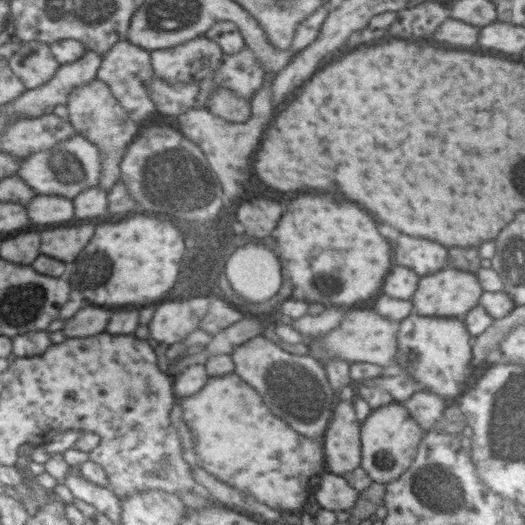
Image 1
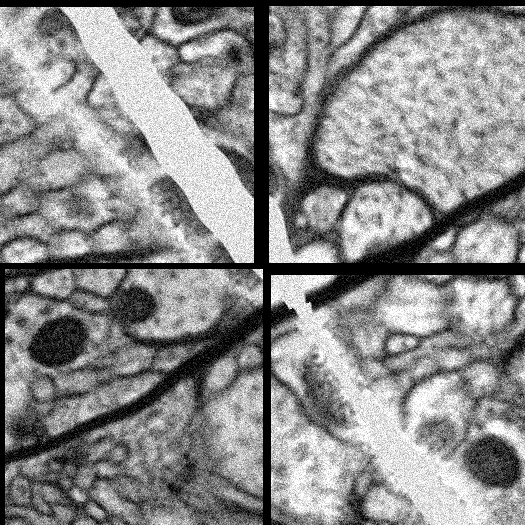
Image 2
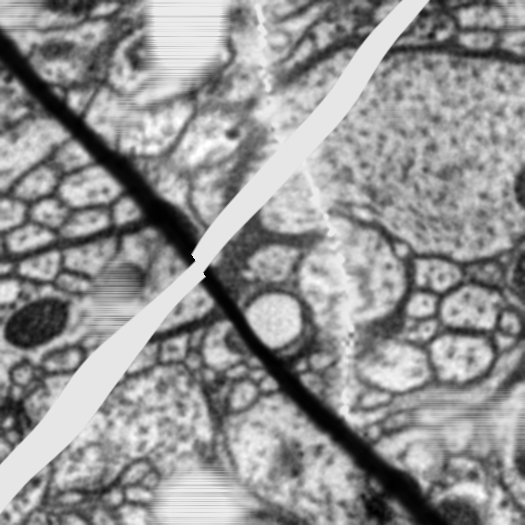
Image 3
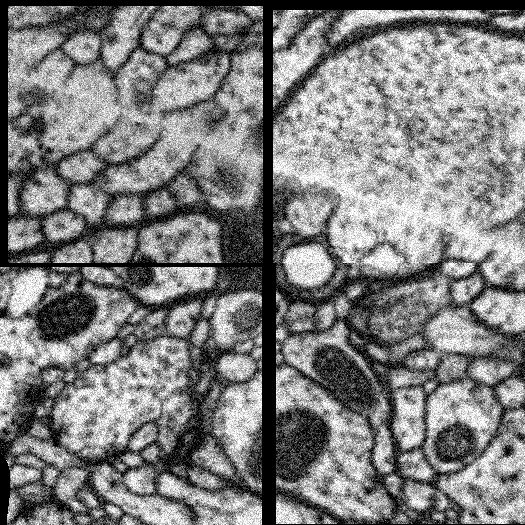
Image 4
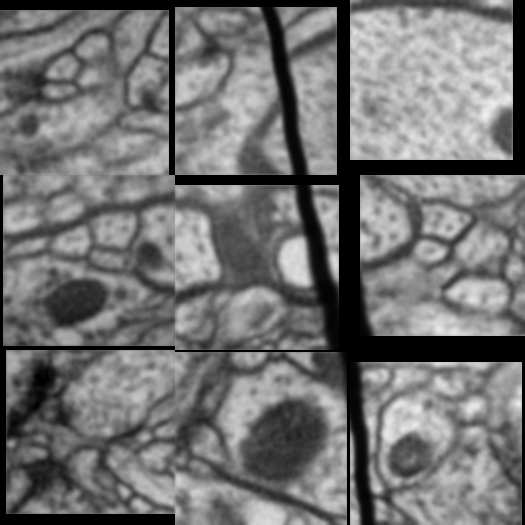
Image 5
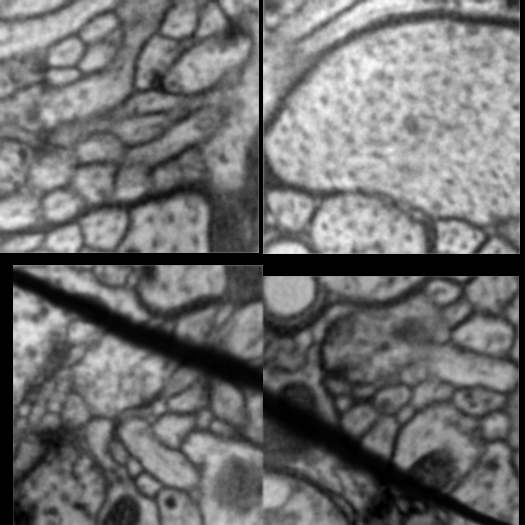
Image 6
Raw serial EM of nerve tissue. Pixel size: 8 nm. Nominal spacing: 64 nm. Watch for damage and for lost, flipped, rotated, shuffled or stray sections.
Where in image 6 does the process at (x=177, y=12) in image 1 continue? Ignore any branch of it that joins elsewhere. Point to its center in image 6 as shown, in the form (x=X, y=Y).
(x=178, y=24)

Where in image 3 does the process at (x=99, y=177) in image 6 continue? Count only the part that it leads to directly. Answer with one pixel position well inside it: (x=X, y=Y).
(x=47, y=210)

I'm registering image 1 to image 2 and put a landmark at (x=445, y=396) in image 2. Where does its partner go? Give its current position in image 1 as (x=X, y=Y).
(x=398, y=423)

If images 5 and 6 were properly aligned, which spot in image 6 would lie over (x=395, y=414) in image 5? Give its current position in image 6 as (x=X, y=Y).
(x=411, y=436)

